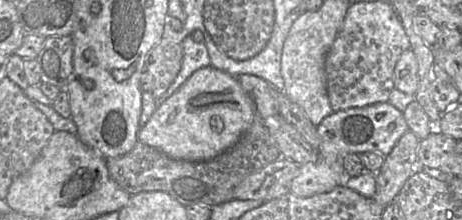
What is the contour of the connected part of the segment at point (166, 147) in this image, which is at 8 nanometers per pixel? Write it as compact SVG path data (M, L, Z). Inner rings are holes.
M212 66L195 71L166 101L157 107L138 133L138 140L175 160L210 161L233 147L256 119L256 111L237 77Z

